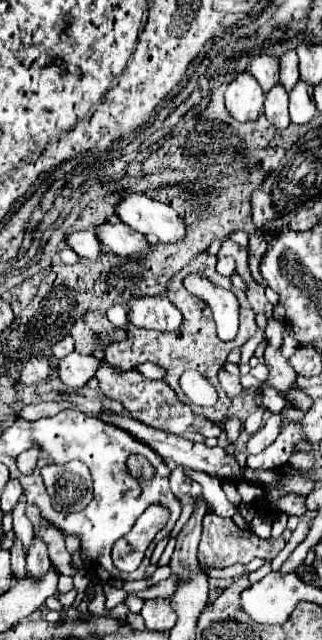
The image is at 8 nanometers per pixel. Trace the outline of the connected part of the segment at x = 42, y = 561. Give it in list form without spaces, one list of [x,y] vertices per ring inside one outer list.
[[[34,537],[28,547],[28,553],[26,553],[26,571],[30,575],[42,575],[42,571],[46,571],[46,567],[50,567],[46,543],[42,539]]]

